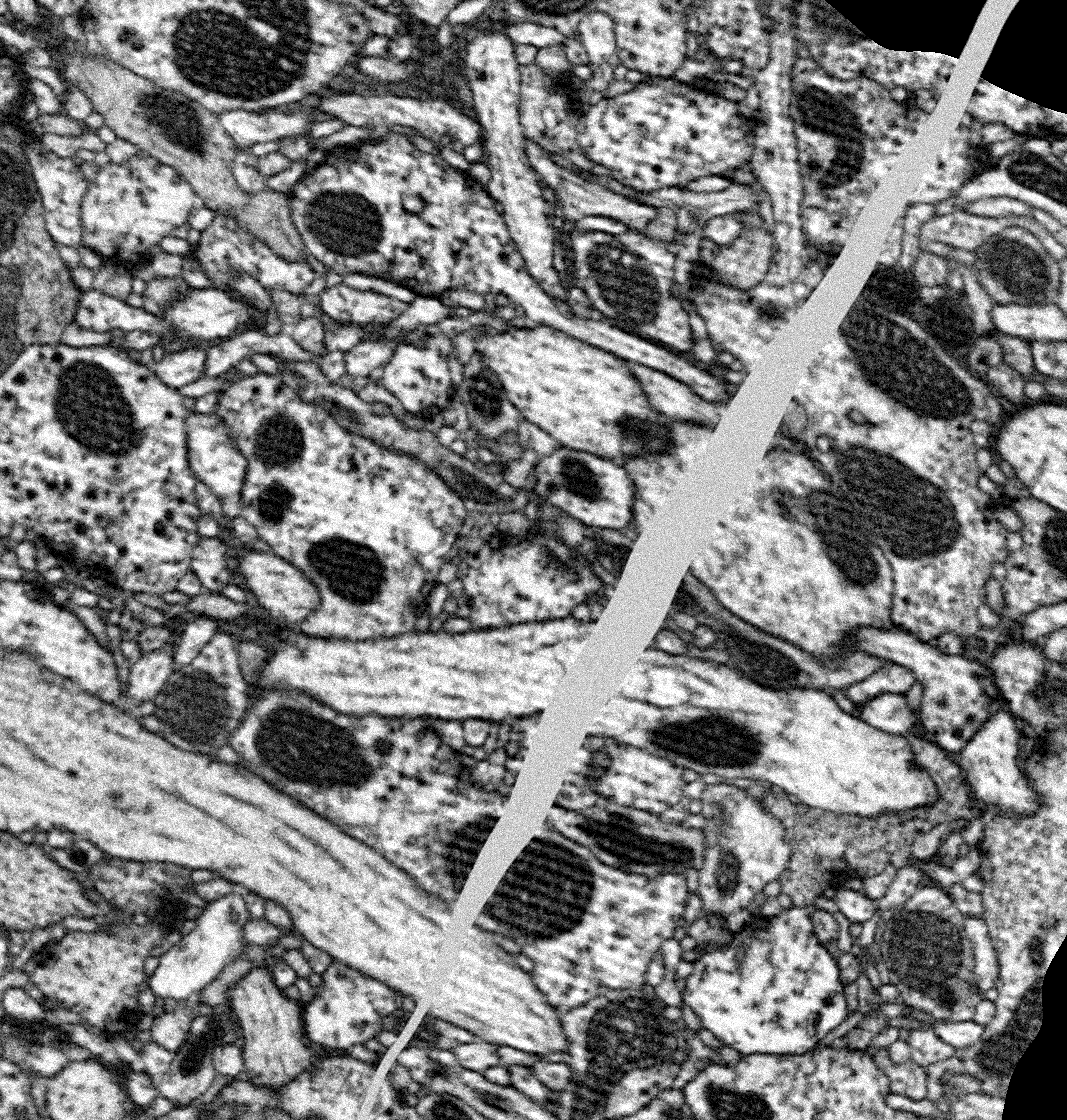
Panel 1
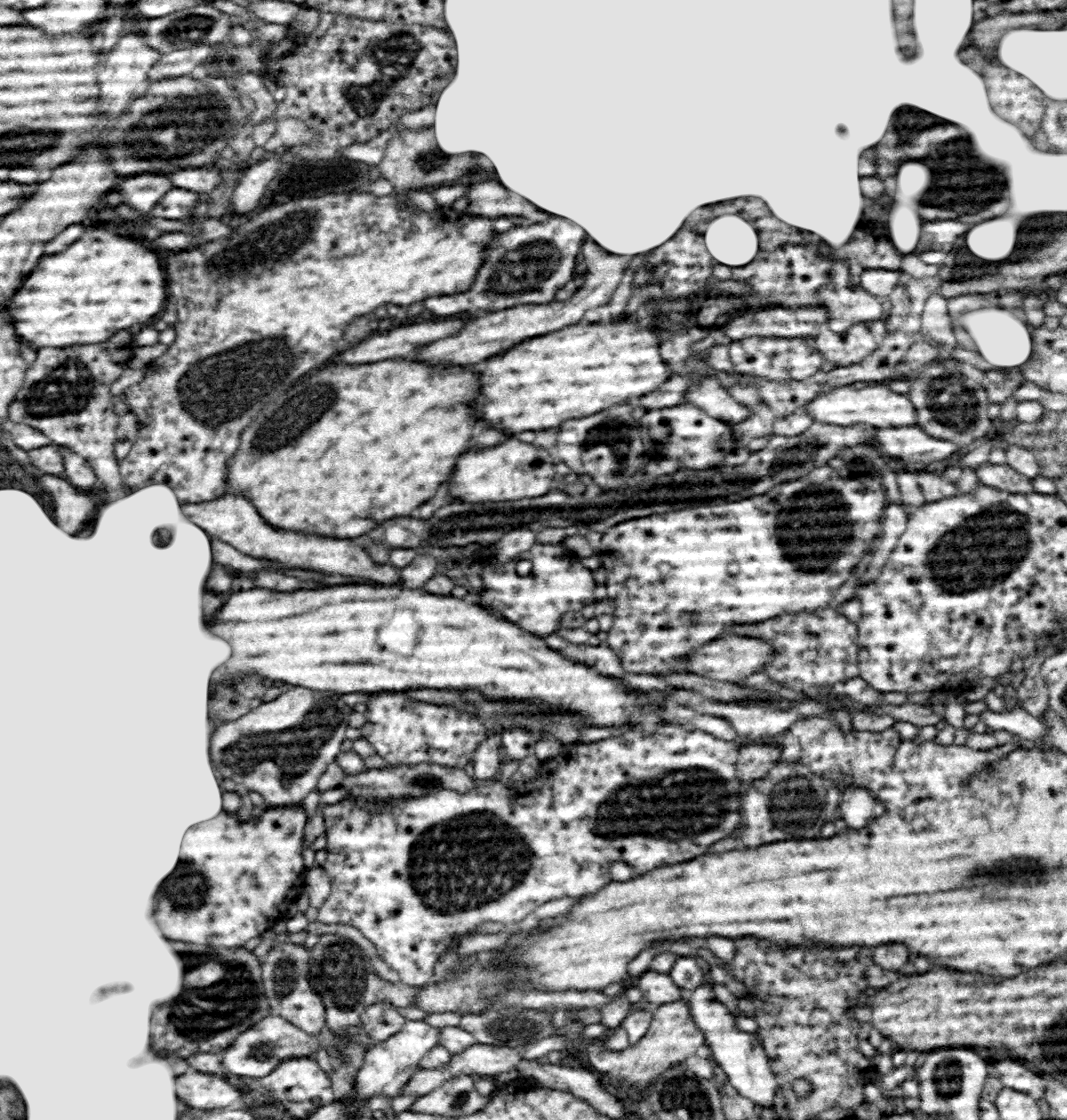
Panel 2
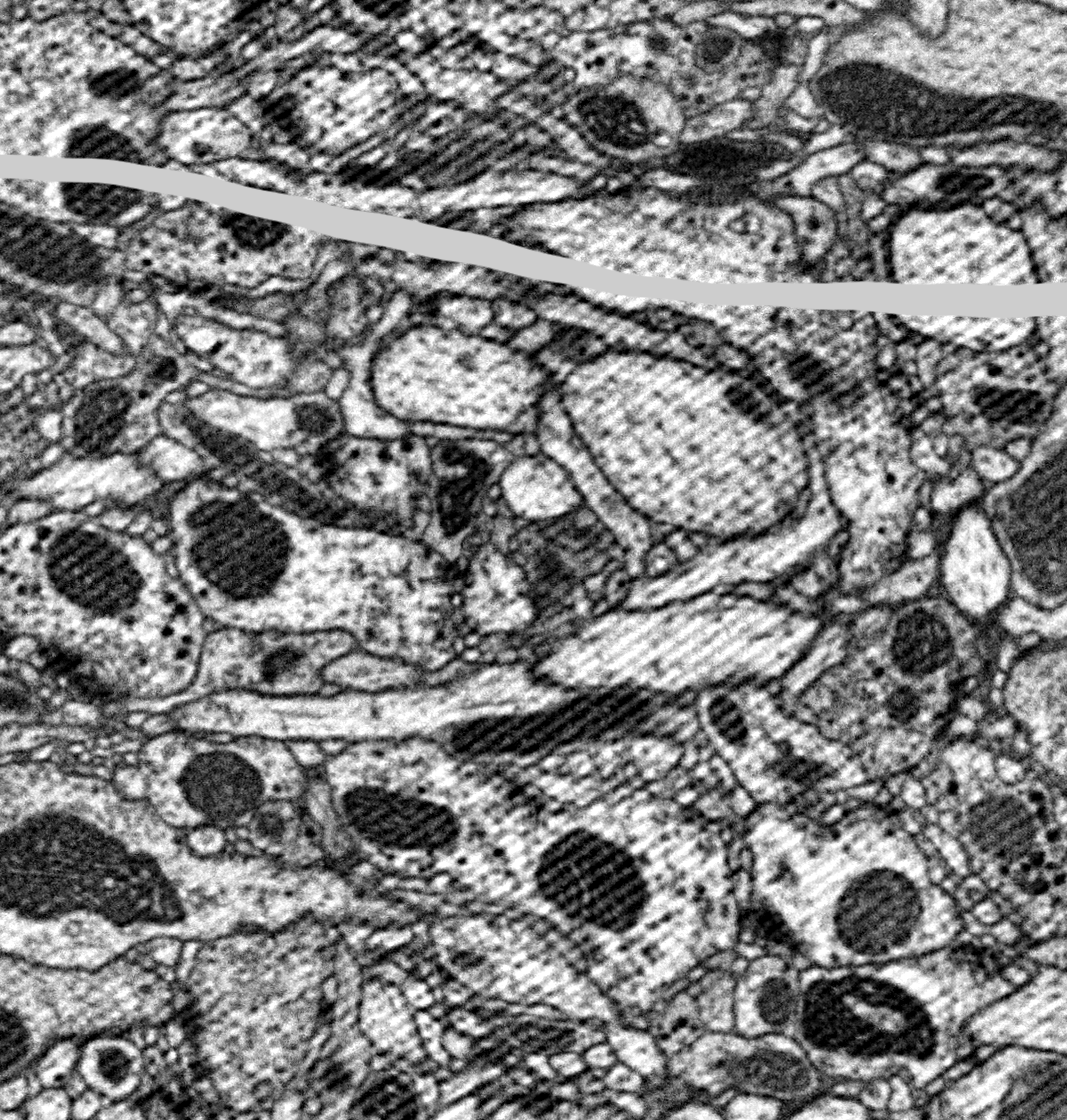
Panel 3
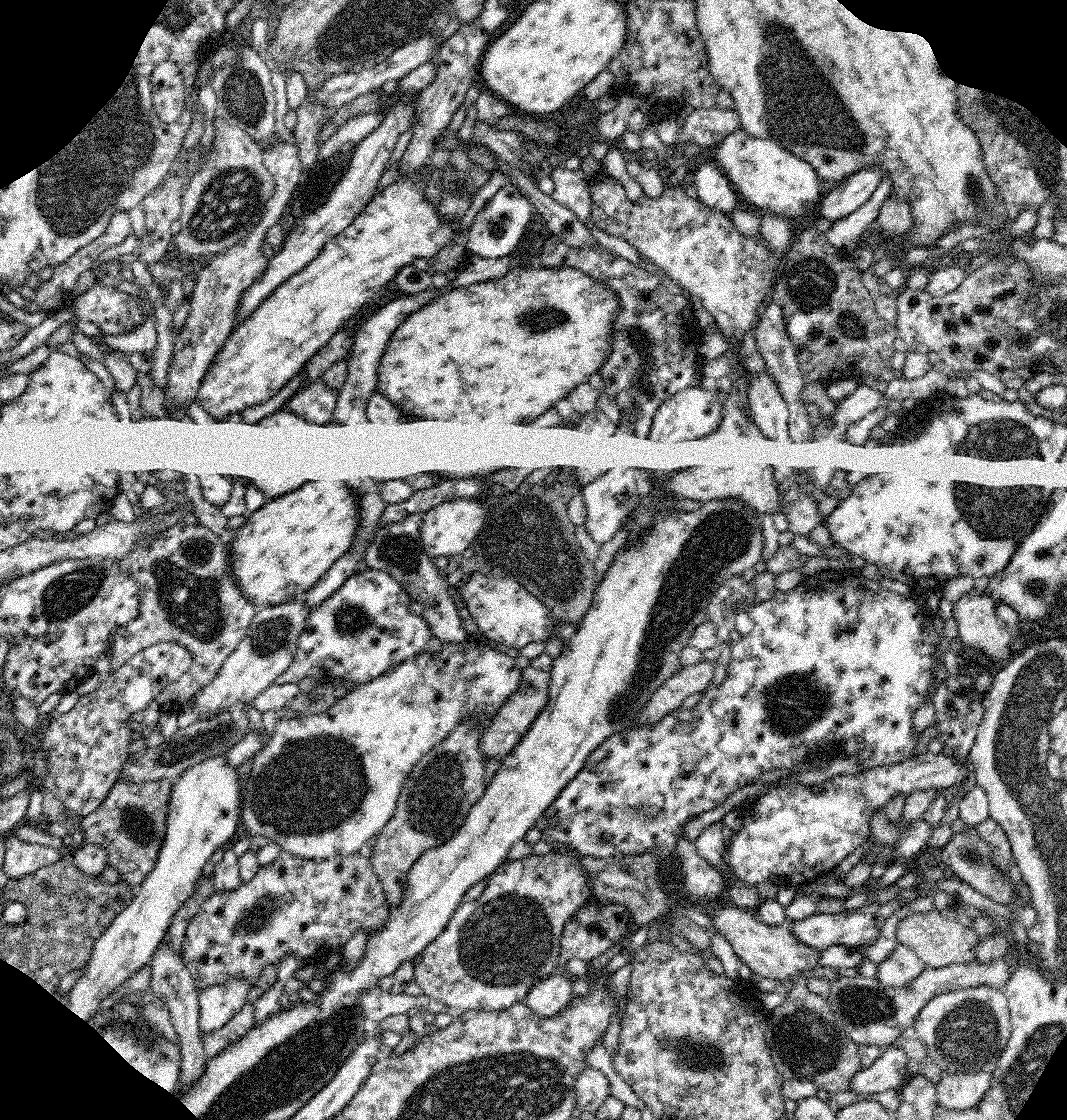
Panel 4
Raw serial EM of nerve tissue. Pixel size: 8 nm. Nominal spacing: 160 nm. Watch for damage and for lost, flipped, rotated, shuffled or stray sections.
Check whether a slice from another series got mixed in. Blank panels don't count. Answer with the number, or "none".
none

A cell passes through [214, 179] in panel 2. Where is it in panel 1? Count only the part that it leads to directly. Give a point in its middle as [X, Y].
[1046, 321]

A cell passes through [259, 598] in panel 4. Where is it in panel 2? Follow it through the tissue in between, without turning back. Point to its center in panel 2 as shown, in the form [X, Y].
[567, 375]

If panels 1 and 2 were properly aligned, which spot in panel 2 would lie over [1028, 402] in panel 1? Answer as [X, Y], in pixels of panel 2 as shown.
[127, 256]

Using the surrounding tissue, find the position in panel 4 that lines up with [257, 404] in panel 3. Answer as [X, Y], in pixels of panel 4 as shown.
[226, 681]

